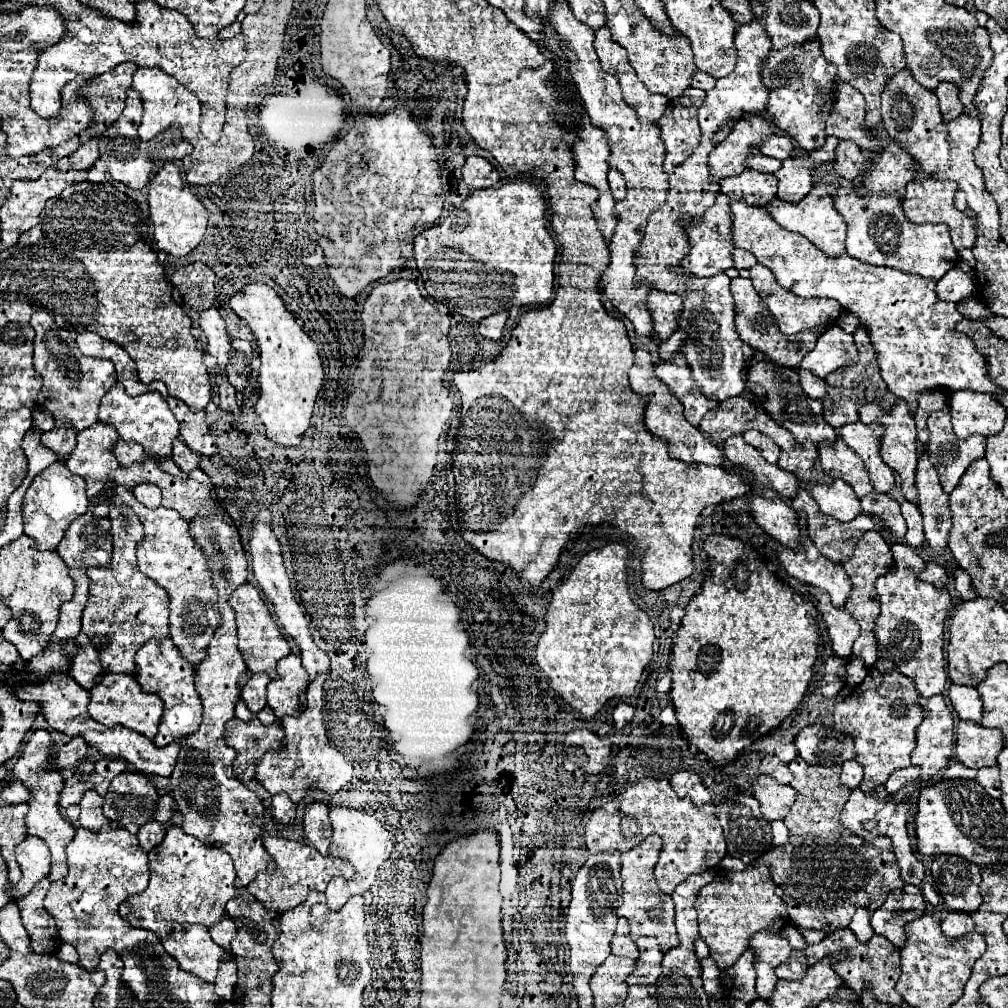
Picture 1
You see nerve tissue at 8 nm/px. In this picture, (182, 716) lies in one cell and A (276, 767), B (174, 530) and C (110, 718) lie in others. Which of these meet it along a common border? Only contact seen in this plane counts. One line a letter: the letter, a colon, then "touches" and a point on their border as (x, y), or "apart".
A: apart
B: touches (181, 653)
C: touches (155, 695)

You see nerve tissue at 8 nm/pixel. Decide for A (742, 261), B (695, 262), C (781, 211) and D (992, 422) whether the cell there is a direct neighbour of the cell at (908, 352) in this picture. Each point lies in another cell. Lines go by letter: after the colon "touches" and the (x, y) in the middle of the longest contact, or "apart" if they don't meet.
A: touches (748, 251)
B: touches (731, 225)
C: touches (800, 234)
D: touches (977, 391)

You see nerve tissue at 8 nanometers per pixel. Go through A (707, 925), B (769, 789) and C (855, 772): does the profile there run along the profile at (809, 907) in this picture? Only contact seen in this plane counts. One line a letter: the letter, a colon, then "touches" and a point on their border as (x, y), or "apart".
A: touches (779, 895)
B: touches (794, 801)
C: touches (841, 780)

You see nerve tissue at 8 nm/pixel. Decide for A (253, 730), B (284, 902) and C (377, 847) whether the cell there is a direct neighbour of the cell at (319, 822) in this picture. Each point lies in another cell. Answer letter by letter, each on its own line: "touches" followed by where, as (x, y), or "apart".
A: apart
B: touches (317, 849)
C: touches (331, 830)

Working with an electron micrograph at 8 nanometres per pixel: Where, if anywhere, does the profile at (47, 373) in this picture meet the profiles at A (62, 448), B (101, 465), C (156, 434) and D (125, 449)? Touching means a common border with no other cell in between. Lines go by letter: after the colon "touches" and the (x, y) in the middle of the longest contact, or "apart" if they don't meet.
A: touches (69, 425)
B: touches (88, 427)
C: touches (101, 400)
D: apart

